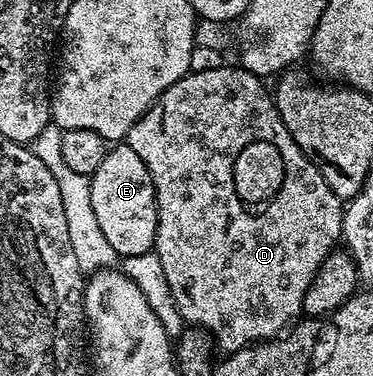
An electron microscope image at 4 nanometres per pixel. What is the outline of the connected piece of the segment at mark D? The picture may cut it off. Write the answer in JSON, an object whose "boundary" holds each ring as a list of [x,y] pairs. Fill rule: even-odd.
{"boundary":[[[240,65],[234,67],[209,67],[206,71],[197,71],[198,69],[190,70],[189,74],[185,75],[179,81],[175,81],[175,85],[168,87],[156,101],[145,110],[139,117],[139,121],[135,121],[135,125],[131,125],[127,136],[127,145],[131,149],[135,149],[135,153],[139,153],[139,161],[143,161],[143,165],[147,165],[147,169],[151,173],[151,181],[153,188],[157,194],[157,241],[155,244],[155,253],[159,257],[159,261],[163,261],[163,273],[167,276],[167,285],[171,285],[171,293],[173,299],[177,303],[177,309],[181,314],[182,320],[186,324],[192,325],[194,328],[200,329],[208,333],[215,340],[218,348],[222,347],[222,352],[232,353],[241,351],[244,347],[254,343],[276,339],[282,334],[302,314],[303,297],[307,293],[307,289],[311,285],[311,281],[317,275],[319,265],[323,262],[330,251],[338,246],[341,239],[341,216],[343,214],[343,203],[335,197],[335,193],[331,193],[331,189],[327,185],[327,181],[323,181],[323,173],[319,173],[316,163],[304,155],[299,149],[299,145],[295,145],[295,141],[291,137],[291,133],[287,133],[287,125],[283,125],[281,114],[277,108],[274,96],[264,87],[262,80],[258,76],[253,75],[250,71],[245,70]]]}

